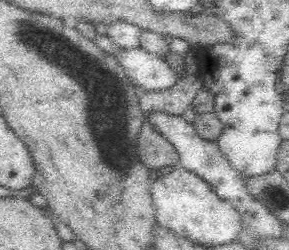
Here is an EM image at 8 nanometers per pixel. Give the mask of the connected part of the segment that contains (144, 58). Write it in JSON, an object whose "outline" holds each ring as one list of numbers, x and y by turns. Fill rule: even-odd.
{"outline":[[139,46,114,49,117,62,141,91,170,91,178,83,177,73,160,56]]}

